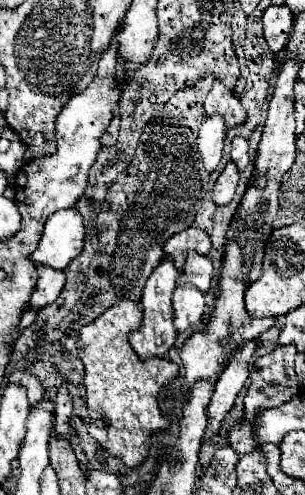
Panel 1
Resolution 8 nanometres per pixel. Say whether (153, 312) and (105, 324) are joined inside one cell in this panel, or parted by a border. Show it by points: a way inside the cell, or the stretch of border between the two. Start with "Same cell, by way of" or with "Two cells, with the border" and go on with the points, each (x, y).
Two cells, with the border (139, 302), (142, 312), (141, 325), (137, 331), (131, 332), (131, 335), (129, 336), (130, 345), (134, 348), (136, 355), (138, 355), (139, 357)

